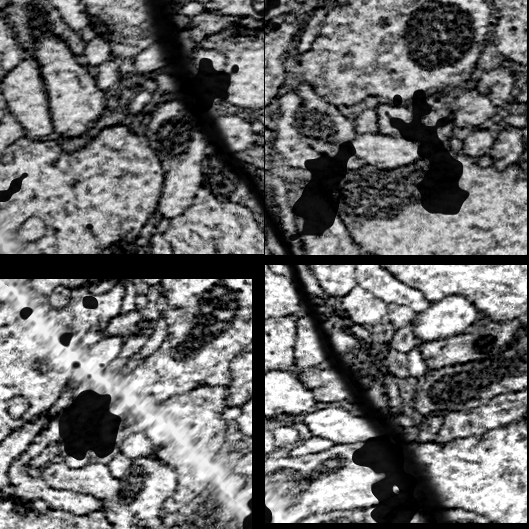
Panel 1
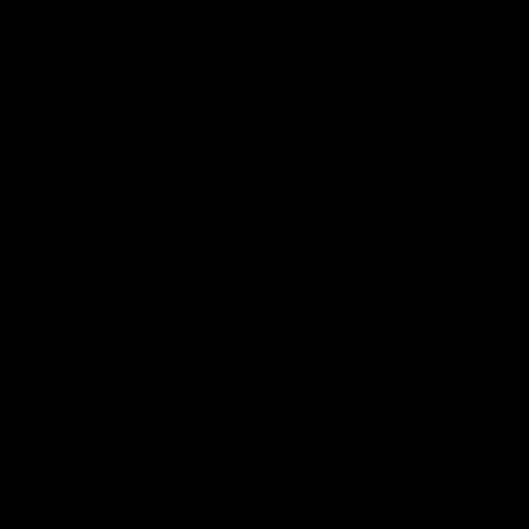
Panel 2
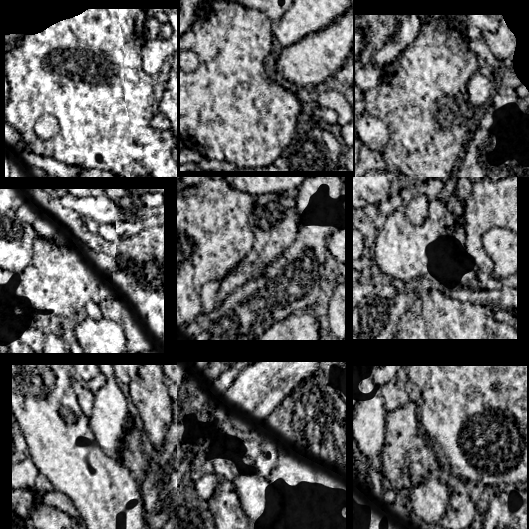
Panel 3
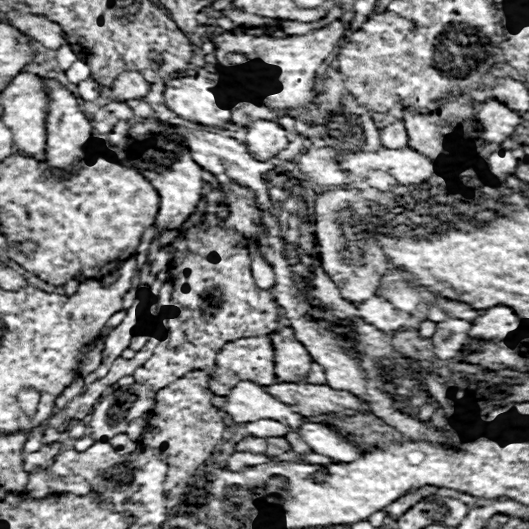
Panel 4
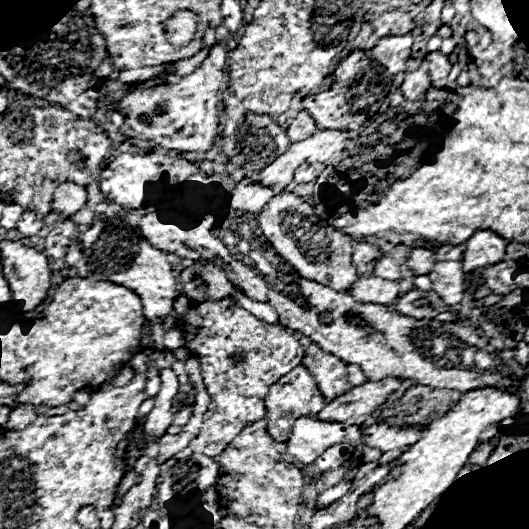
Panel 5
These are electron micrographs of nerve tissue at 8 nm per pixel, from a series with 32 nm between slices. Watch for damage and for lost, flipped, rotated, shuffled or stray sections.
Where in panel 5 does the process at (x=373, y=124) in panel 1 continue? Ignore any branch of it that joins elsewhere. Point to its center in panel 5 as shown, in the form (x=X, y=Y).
(x=303, y=127)

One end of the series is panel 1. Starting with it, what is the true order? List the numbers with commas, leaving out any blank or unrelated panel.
1, 3, 4, 5

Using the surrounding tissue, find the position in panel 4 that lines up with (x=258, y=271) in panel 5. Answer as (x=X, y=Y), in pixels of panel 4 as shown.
(x=285, y=235)

